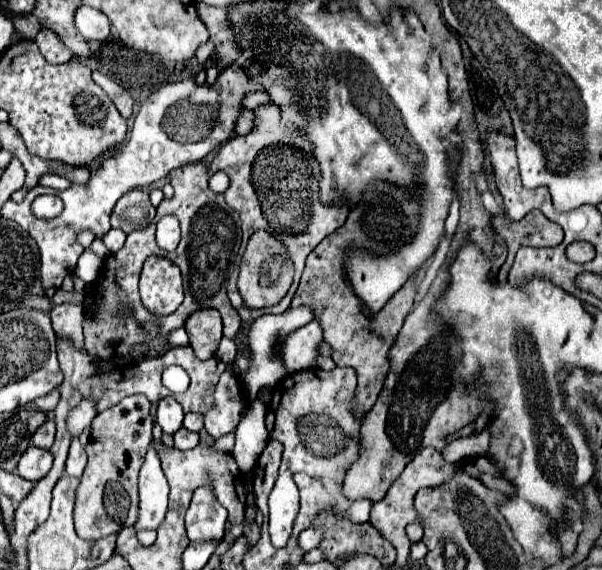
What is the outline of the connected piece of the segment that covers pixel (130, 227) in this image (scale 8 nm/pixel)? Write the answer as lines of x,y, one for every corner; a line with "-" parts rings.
141,189
129,191
129,195
121,197
117,201
117,207
113,207
111,227
119,227
125,233
145,229
155,217
155,207
149,201
149,195

